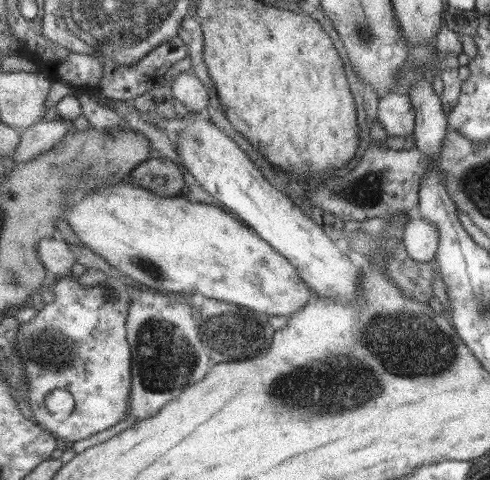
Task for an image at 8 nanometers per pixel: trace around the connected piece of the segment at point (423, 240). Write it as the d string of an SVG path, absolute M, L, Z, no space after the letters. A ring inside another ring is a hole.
M410 220L405 222L402 234L405 252L415 262L429 262L437 250L437 230L431 222Z

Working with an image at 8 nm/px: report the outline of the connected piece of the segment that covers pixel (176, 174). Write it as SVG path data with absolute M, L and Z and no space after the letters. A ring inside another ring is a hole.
M149 157L141 164L137 164L125 180L133 181L159 196L177 195L184 188L183 172L165 157Z

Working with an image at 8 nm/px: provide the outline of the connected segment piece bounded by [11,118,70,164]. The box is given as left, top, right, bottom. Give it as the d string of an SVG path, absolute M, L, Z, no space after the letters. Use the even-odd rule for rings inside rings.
M58 118L51 121L39 119L20 132L21 139L19 139L15 153L11 155L12 161L14 164L23 164L23 162L29 162L31 158L47 152L55 143L65 137L69 126L69 123Z

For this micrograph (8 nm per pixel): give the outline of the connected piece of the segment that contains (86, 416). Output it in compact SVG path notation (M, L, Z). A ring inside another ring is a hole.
M73 276L59 277L49 286L49 292L53 294L53 301L51 303L44 303L44 306L35 313L35 317L31 317L25 323L19 323L19 329L17 329L17 348L19 348L19 364L23 364L23 372L25 372L25 378L27 378L27 396L26 401L31 409L31 414L35 418L36 425L42 427L44 431L51 433L56 439L62 441L68 441L75 443L77 440L82 440L102 432L111 426L124 420L127 413L127 397L129 397L129 389L131 384L131 352L129 350L128 342L126 341L126 326L125 321L128 316L129 295L127 292L128 287L122 283L118 278L112 276L106 277L106 285L97 284L95 286L85 286L77 283L77 280ZM59 388L71 393L73 396L74 408L69 414L69 417L65 420L60 420L58 417L49 415L47 409L44 406L45 395L51 390Z

